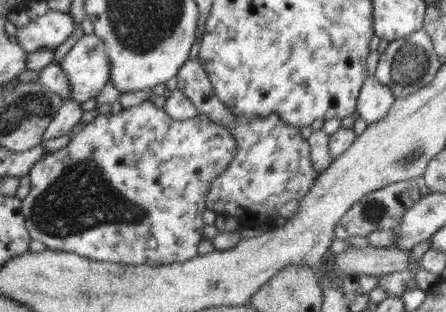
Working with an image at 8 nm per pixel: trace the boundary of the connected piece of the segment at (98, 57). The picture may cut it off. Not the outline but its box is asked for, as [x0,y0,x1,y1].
[60,33,111,104]

